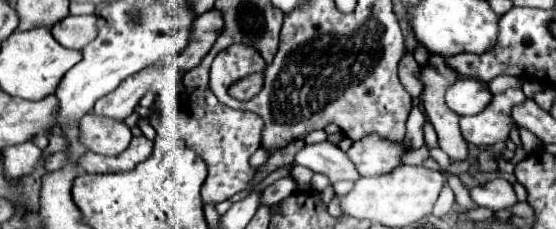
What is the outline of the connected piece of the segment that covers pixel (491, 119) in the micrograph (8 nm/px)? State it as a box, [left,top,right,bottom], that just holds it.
[460,89,526,147]

